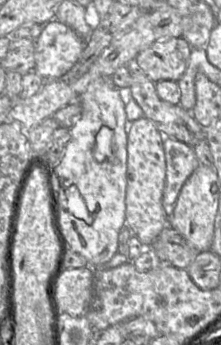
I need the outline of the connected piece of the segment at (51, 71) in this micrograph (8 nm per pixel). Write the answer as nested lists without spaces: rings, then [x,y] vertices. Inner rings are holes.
[[[53,19],[44,24],[35,40],[34,71],[43,79],[60,79],[80,59],[87,39],[65,23]]]

